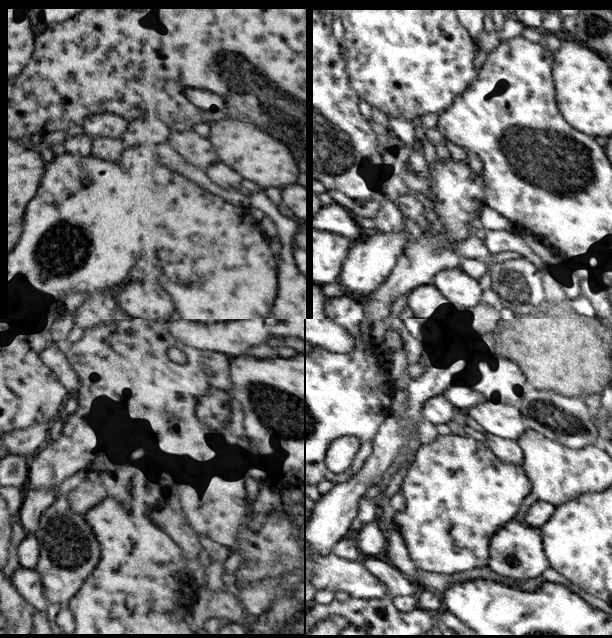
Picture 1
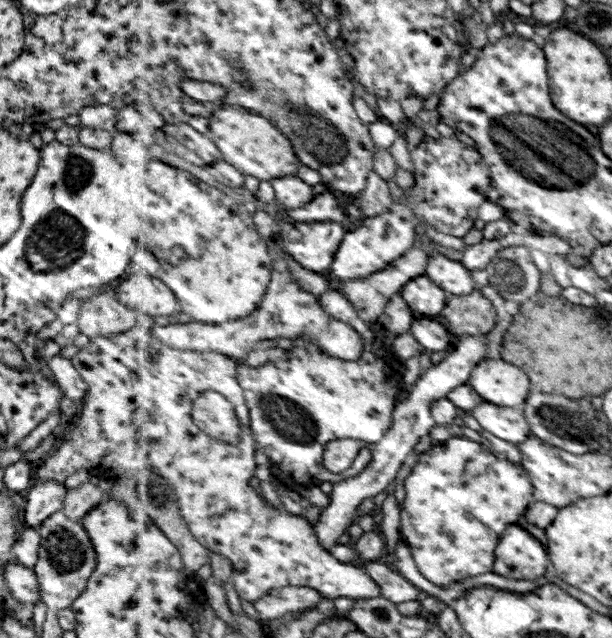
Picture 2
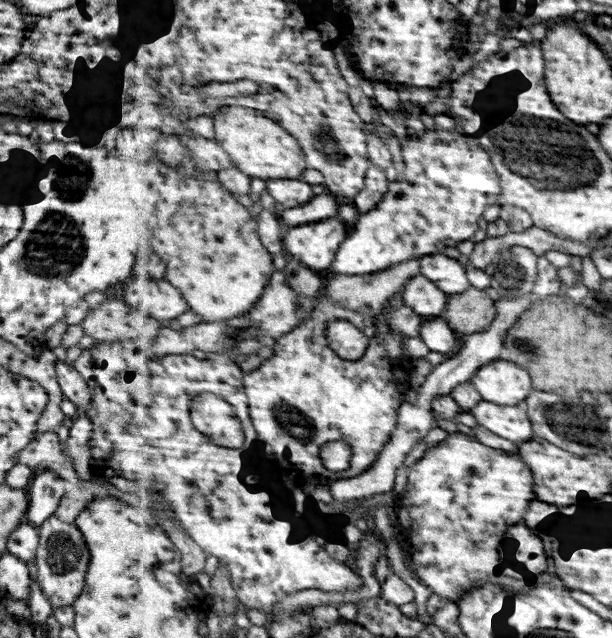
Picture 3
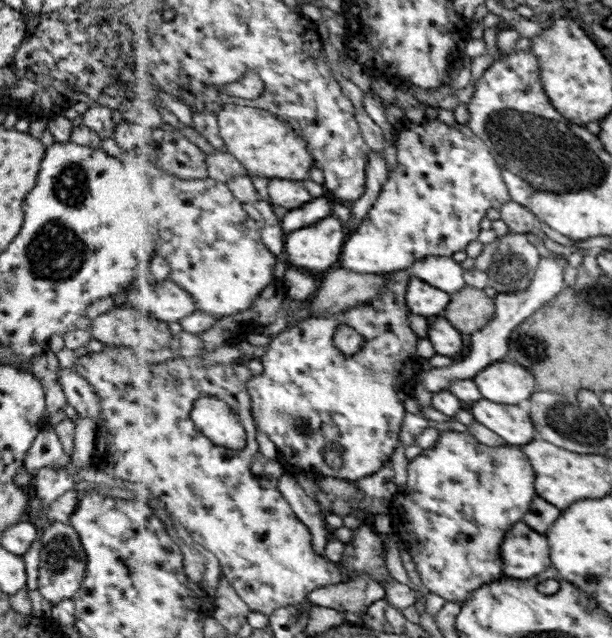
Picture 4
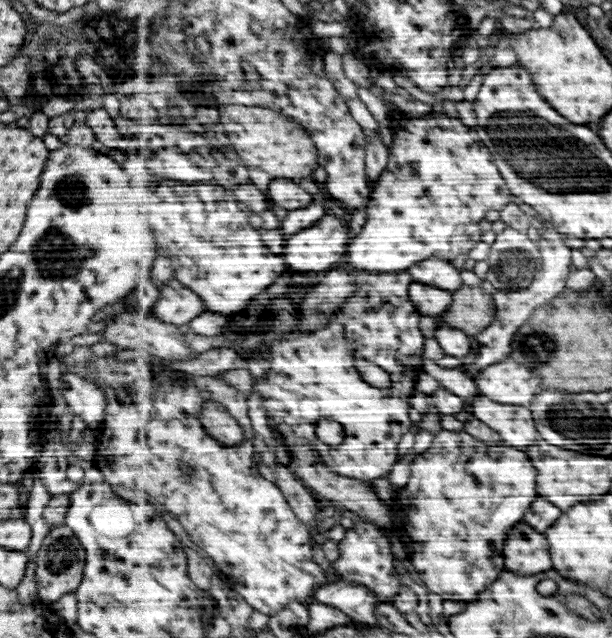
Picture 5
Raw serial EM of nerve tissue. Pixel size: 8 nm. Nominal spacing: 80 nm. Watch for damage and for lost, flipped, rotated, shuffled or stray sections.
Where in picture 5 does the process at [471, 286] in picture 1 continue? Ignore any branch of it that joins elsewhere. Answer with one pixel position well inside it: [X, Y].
[439, 272]

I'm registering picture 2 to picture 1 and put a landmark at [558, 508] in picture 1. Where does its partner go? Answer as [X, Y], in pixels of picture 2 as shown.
[559, 512]

